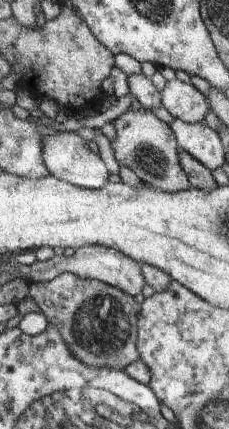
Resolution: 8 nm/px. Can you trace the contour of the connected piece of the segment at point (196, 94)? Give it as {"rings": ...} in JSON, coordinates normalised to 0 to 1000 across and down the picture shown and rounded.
{"rings":[[[782,184],[729,189],[703,212],[707,247],[721,252],[716,266],[734,275],[782,277],[812,287],[891,284],[895,268],[917,259],[917,240],[834,193],[803,193]]]}

